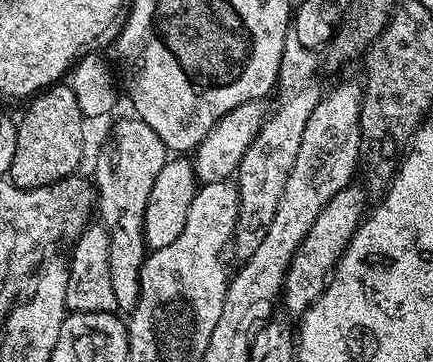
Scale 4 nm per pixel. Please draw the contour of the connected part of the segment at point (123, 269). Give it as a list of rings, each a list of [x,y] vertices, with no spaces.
[[[129,116],[115,123],[106,146],[99,151],[98,158],[94,161],[94,177],[92,176],[92,184],[96,190],[96,213],[97,216],[98,213],[102,216],[101,224],[110,236],[108,268],[112,271],[112,288],[116,295],[118,309],[122,311],[134,309],[140,299],[140,271],[148,252],[146,240],[142,234],[144,211],[148,207],[148,195],[152,195],[152,183],[156,183],[156,175],[160,175],[160,167],[164,167],[164,163],[168,160],[168,150],[160,135],[156,135],[156,131],[152,131],[148,123],[138,120],[137,116]]]

